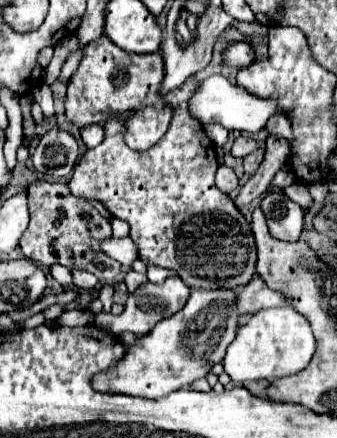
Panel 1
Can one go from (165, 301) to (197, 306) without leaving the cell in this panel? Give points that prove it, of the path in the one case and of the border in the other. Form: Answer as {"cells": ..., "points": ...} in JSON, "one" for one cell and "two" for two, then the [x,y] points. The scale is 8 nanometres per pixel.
{"cells":"two","points":[[139,336],[146,335],[160,321],[172,317],[172,315],[181,311],[188,302],[191,288]]}

